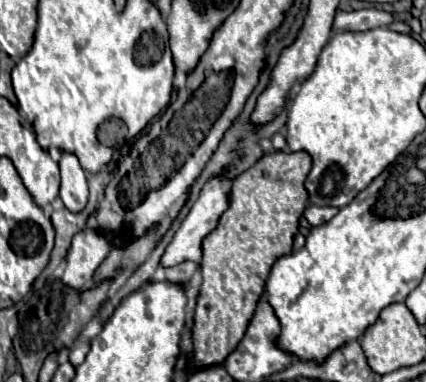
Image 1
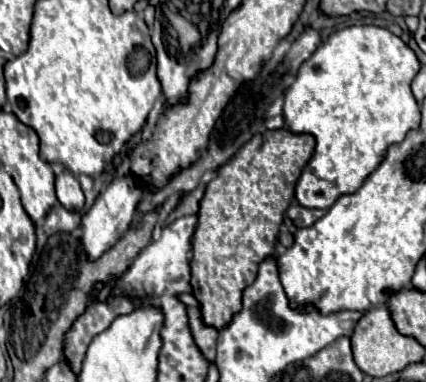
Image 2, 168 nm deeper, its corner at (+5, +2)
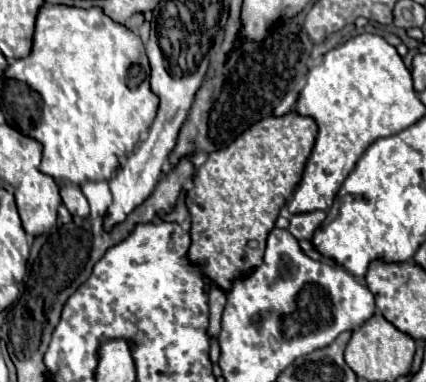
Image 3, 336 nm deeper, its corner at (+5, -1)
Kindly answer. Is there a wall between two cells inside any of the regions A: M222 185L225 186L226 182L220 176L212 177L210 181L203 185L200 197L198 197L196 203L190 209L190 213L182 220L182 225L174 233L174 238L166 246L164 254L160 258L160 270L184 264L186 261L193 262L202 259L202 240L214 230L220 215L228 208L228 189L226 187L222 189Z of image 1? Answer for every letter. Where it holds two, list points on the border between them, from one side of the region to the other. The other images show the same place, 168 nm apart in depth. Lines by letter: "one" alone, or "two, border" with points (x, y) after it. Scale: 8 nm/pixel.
A: one

